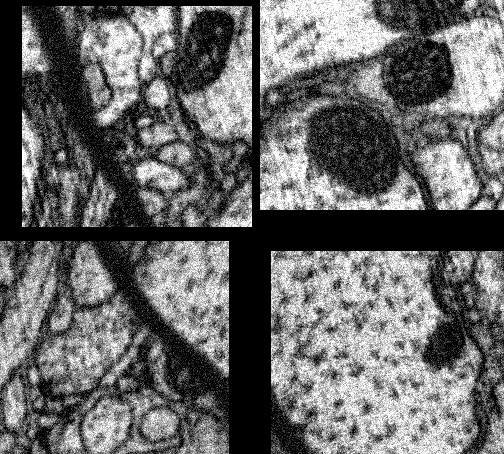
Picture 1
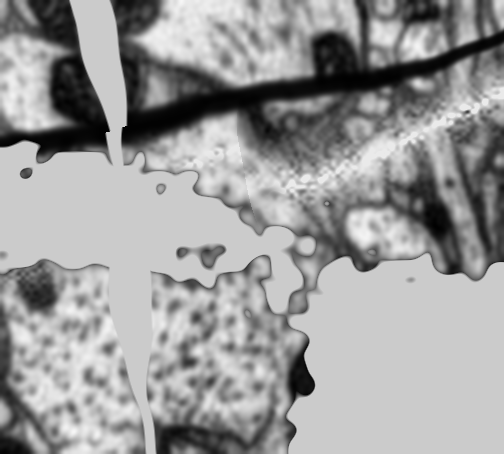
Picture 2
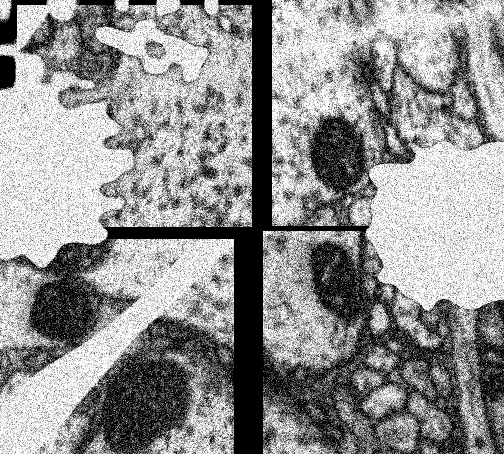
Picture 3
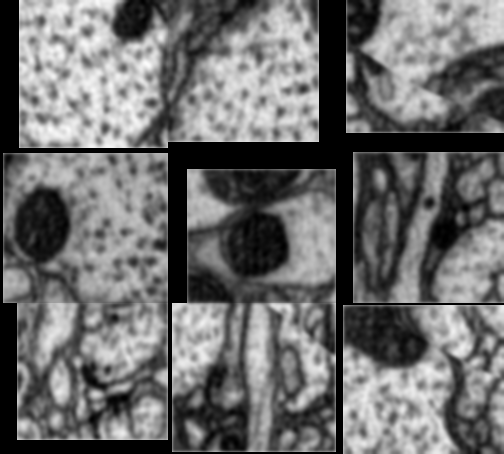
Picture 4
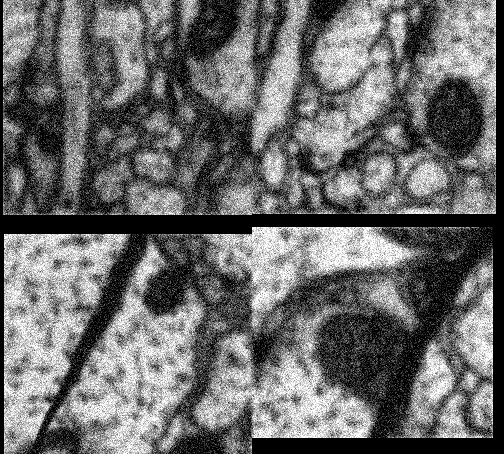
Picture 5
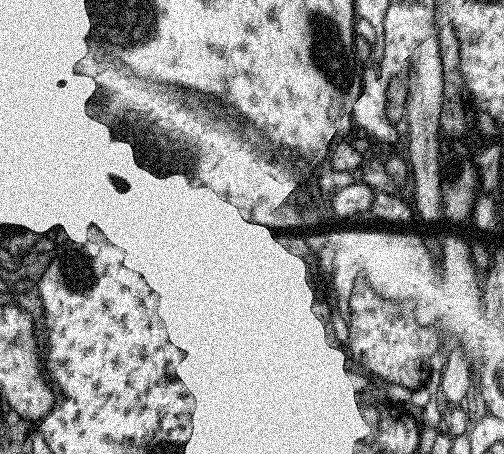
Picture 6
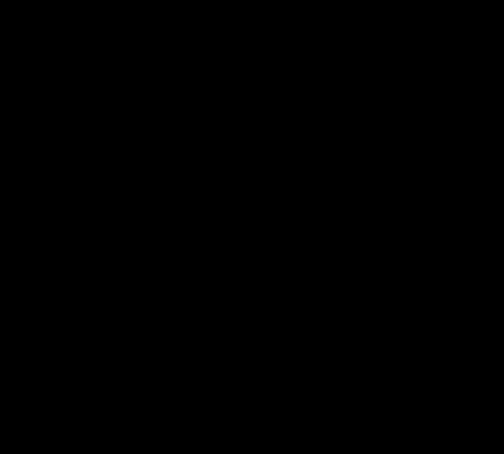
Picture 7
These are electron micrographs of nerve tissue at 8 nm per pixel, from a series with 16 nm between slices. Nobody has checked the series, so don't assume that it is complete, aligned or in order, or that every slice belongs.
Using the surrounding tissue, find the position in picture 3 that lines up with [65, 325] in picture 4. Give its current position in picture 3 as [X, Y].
[494, 116]

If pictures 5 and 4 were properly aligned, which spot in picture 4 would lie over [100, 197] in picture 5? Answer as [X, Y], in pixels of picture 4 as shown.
[462, 197]

